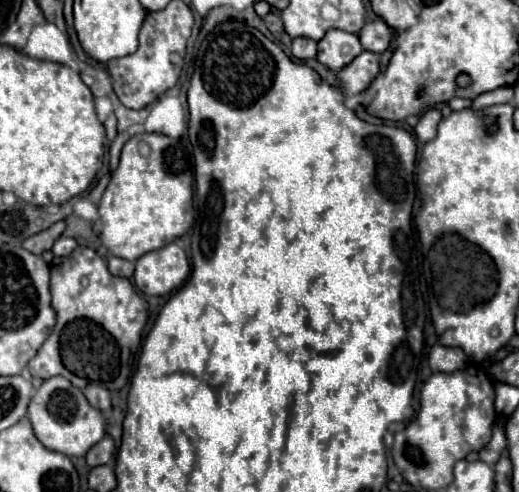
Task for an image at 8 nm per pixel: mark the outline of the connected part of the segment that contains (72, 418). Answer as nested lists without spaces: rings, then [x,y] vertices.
[[[51,377],[43,381],[43,385],[37,389],[37,393],[29,403],[27,417],[39,441],[47,449],[63,453],[67,457],[83,457],[87,449],[99,443],[105,435],[105,419],[101,411],[91,407],[83,391],[73,387],[65,377]]]

